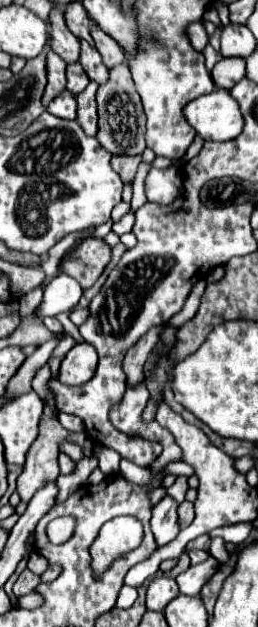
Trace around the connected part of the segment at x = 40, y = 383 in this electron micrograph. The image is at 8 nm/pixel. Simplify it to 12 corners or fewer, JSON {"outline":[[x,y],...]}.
{"outline":[[46,363],[32,381],[33,390],[44,400],[52,374]]}

